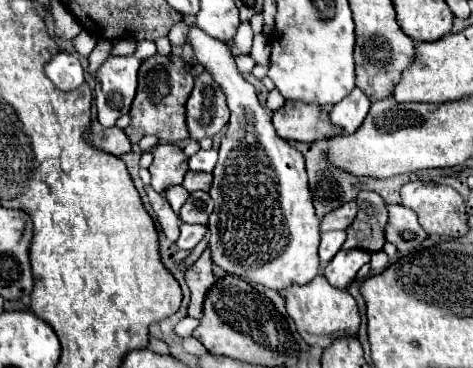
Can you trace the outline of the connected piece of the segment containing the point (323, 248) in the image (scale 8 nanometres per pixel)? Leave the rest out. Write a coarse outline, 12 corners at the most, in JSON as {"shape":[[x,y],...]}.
{"shape":[[322,232],[320,262],[328,264],[342,248],[346,232]]}

